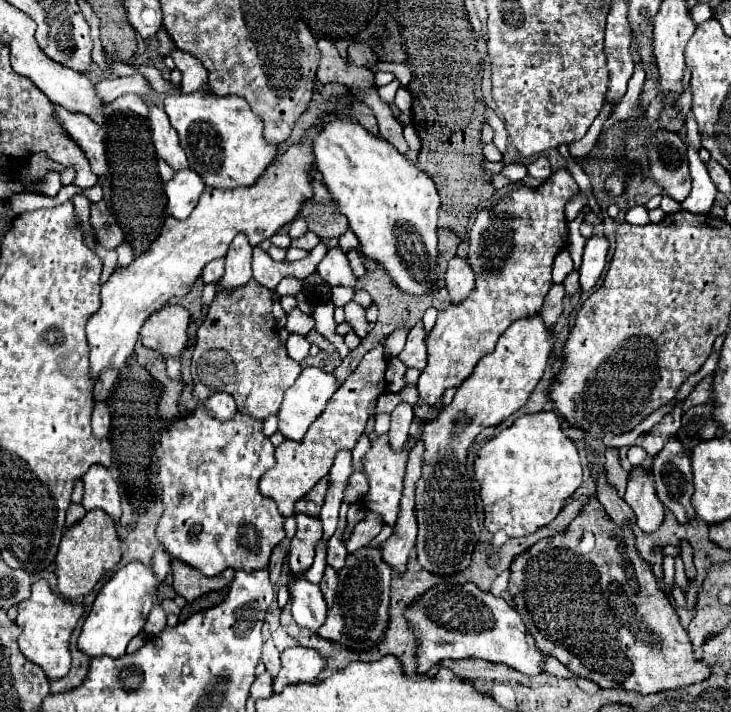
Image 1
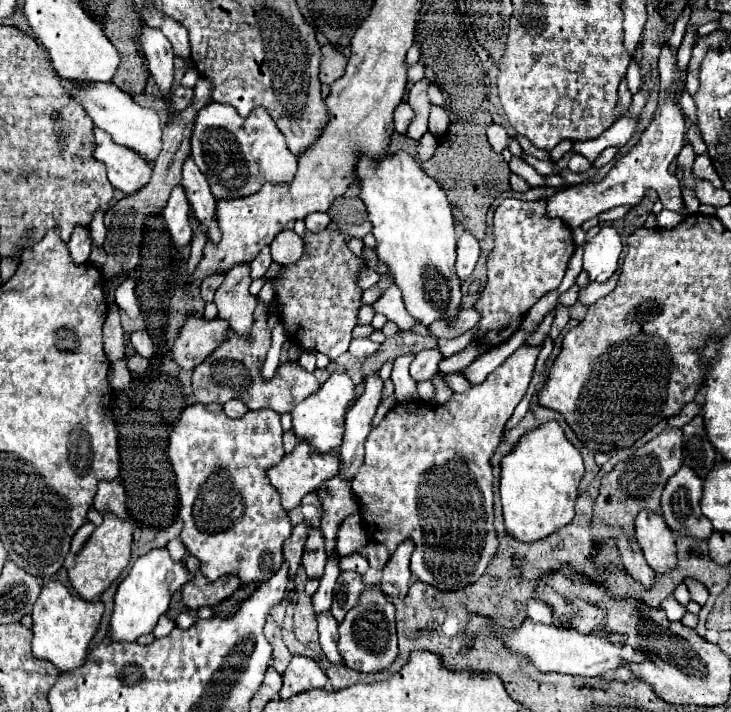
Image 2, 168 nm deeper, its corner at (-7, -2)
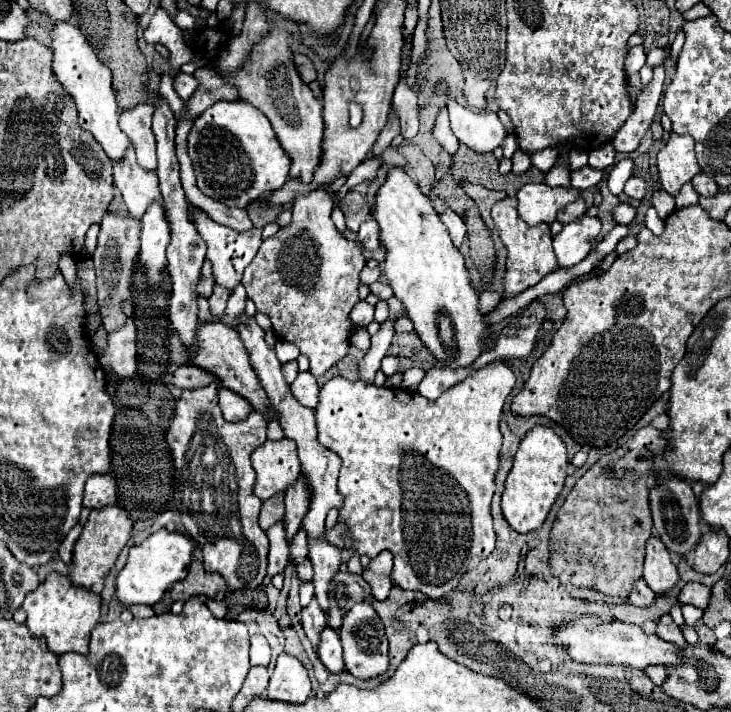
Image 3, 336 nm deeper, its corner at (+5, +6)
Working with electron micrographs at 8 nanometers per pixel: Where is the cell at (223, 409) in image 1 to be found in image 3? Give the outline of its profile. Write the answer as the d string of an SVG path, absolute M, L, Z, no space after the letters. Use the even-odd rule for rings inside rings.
M220 388L218 396L220 396L220 402L218 402L220 410L222 410L224 418L230 420L230 422L242 420L252 410L252 406L248 404L248 400L244 400L242 396L236 396L236 392L232 392L232 390Z

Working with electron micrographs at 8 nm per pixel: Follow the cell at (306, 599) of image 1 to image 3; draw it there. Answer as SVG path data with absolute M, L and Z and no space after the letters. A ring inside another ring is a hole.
M324 628L320 632L320 644L318 644L318 658L330 672L342 672L344 662L342 662L342 644L338 638L338 632L332 628Z

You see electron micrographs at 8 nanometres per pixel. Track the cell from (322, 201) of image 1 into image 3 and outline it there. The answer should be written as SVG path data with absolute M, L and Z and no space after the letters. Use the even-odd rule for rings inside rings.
M350 190L342 200L340 200L340 208L344 212L346 224L352 232L358 232L358 226L366 220L366 216L370 216L370 206L364 200L362 194L358 194L356 190Z

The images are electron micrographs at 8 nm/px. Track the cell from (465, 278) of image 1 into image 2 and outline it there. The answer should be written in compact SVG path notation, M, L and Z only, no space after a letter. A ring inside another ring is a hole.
M464 230L464 234L458 238L458 260L456 260L456 274L460 276L460 280L466 280L476 262L478 262L478 254L480 254L480 244L478 240Z

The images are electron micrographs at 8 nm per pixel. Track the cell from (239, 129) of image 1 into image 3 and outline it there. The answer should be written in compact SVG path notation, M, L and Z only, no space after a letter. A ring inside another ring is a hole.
M242 100L216 102L202 112L190 130L188 152L198 188L228 208L246 208L262 194L282 188L288 180L290 158L278 144L270 120Z

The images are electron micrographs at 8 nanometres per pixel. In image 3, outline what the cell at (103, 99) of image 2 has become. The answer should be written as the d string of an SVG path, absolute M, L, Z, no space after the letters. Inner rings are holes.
M140 104L130 110L120 110L118 124L136 148L138 164L146 170L156 170L156 142L150 128L152 104Z

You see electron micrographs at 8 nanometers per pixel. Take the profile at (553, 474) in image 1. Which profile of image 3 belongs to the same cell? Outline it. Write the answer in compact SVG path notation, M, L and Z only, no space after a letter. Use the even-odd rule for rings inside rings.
M534 426L520 442L518 452L514 456L514 466L504 482L504 494L502 494L502 514L506 522L520 534L538 530L552 504L562 492L564 480L566 480L566 446L558 434L554 434L548 426Z

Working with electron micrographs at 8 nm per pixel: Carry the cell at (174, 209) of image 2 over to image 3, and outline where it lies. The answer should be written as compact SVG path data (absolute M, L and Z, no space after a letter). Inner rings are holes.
M152 202L142 216L142 236L140 236L140 262L148 270L148 282L156 286L162 280L162 270L166 268L166 246L170 240L170 226L164 216L162 204Z

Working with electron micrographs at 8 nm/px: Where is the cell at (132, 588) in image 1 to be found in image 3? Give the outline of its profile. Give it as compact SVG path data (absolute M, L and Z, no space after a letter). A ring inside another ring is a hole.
M158 530L150 534L142 544L132 546L126 566L116 576L116 598L120 606L124 608L130 608L134 604L152 606L154 602L158 602L166 588L170 588L178 580L184 580L188 564L192 560L192 548L194 544L186 536L168 530Z

